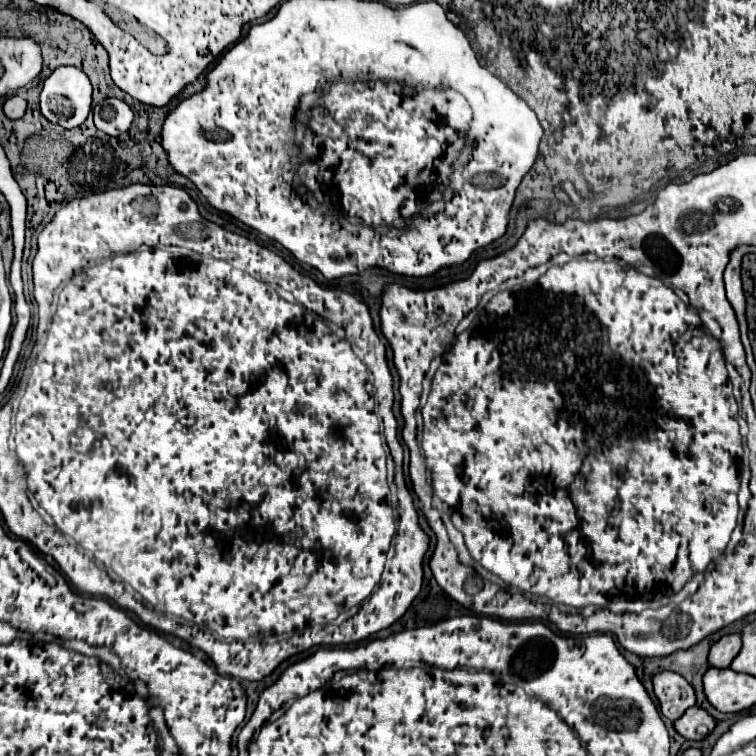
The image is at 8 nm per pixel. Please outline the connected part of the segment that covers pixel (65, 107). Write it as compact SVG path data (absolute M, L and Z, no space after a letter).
M57 67L43 83L41 115L63 129L79 127L91 109L93 87L77 67Z

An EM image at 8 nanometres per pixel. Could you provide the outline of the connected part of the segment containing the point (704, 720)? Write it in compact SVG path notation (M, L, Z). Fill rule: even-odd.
M691 707L673 725L675 725L675 731L681 737L685 737L689 741L701 741L701 739L705 739L713 731L715 721L713 721L713 717L705 709Z

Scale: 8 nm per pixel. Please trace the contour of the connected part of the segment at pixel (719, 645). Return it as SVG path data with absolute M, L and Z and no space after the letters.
M725 635L709 649L709 665L717 669L727 669L731 659L741 651L741 637L739 635Z

